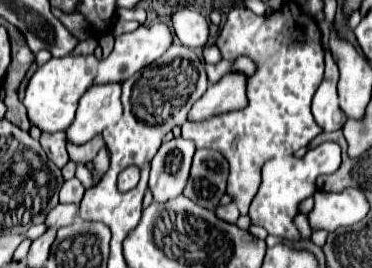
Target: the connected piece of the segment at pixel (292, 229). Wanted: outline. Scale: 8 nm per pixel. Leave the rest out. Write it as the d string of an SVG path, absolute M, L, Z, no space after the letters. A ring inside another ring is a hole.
M325 142L313 150L309 150L303 158L297 156L285 156L285 158L271 158L263 166L263 182L261 188L251 202L249 218L251 224L263 226L271 236L279 236L291 242L299 242L301 234L297 226L293 224L295 216L299 214L299 204L315 194L315 180L321 174L331 174L341 164L341 148L333 142Z

